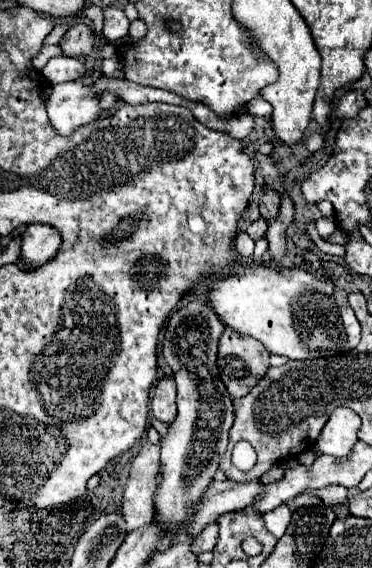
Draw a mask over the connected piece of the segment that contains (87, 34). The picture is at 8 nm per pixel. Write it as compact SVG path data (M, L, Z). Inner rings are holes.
M74 24L60 42L64 56L88 56L94 50L96 36L90 26Z

